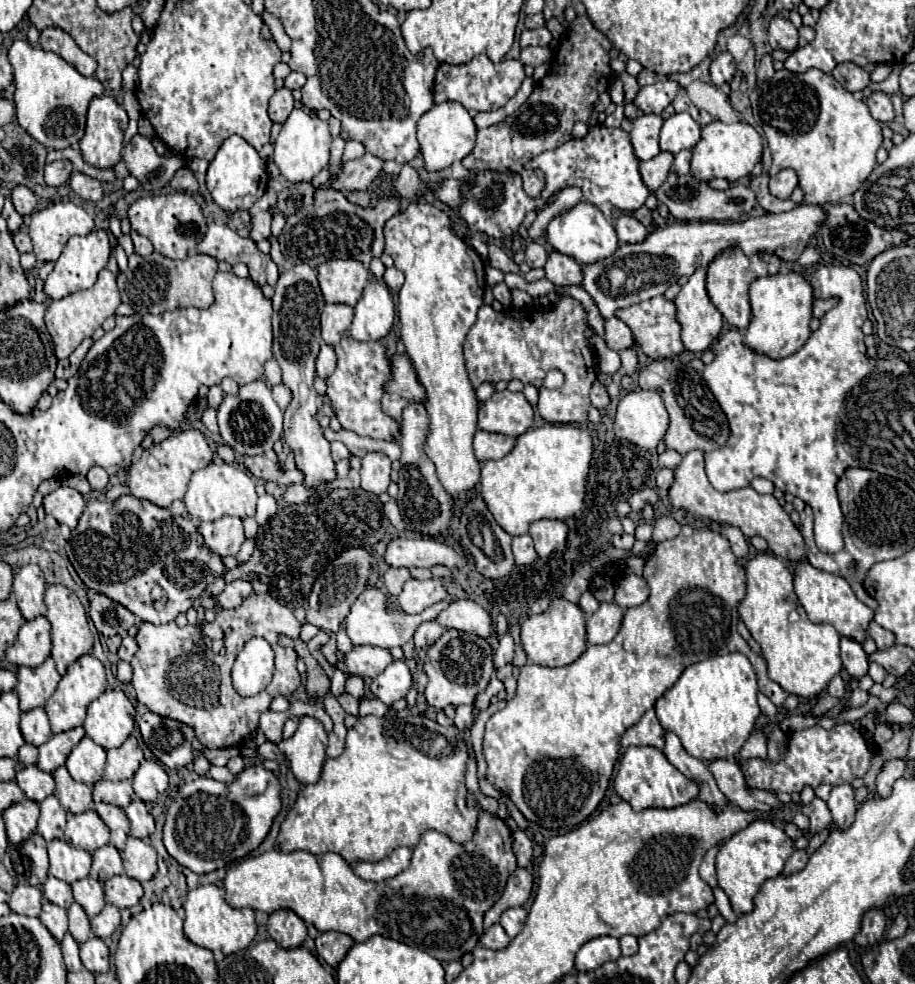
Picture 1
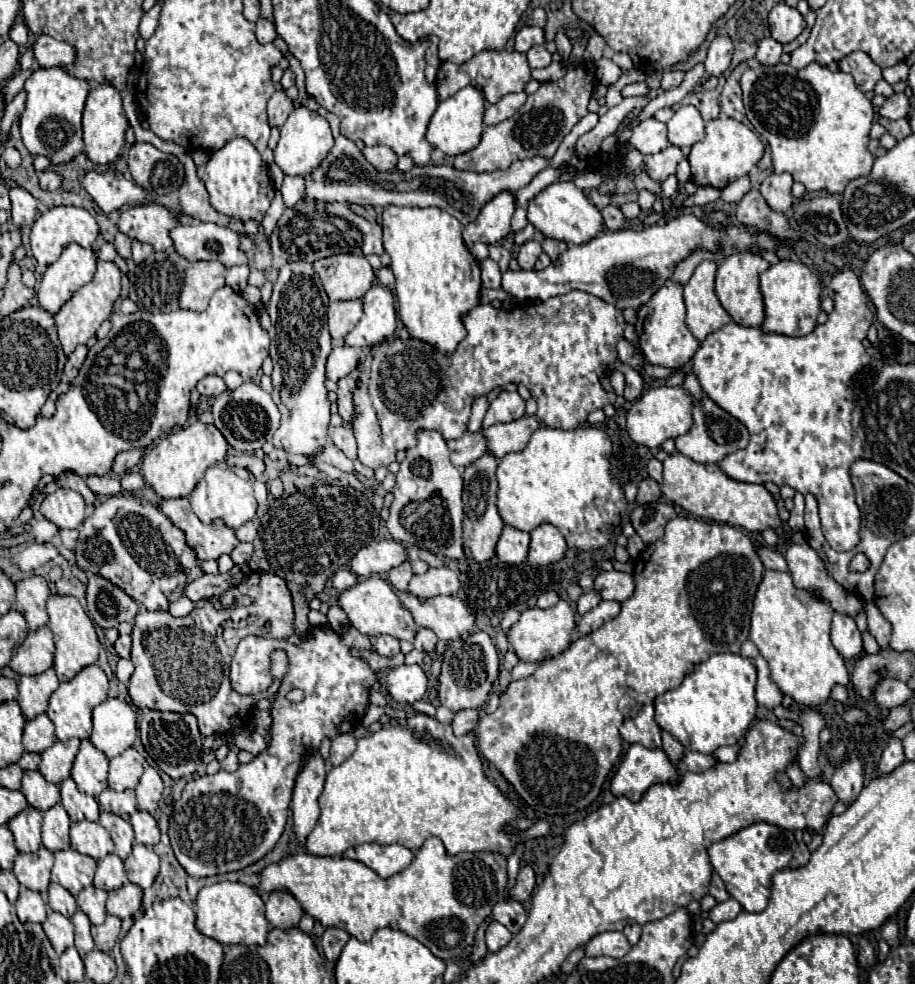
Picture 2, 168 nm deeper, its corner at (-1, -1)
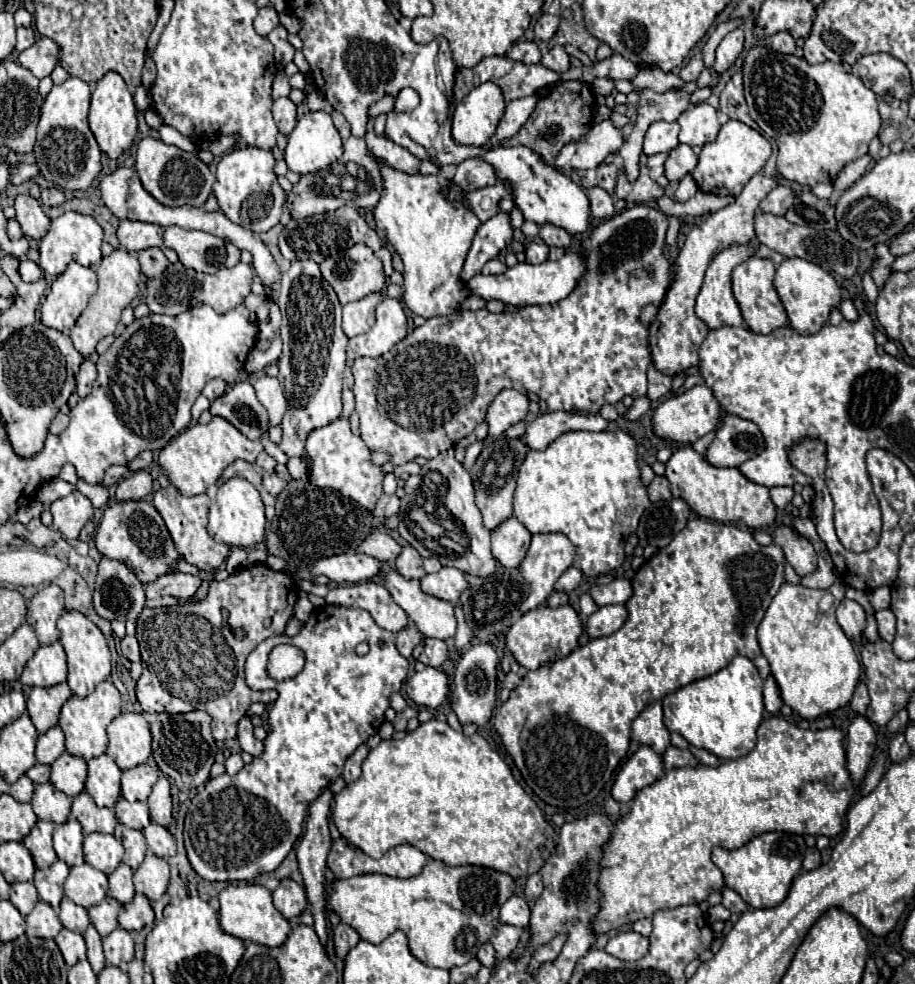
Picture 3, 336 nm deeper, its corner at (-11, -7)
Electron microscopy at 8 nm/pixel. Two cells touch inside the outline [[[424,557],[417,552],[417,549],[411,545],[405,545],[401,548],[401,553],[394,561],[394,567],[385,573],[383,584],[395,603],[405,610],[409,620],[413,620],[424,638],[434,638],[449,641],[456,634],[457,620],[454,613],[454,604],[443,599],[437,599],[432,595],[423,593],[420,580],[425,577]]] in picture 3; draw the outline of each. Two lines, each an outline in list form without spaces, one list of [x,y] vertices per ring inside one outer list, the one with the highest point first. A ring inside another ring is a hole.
[[[405,545],[401,548],[401,553],[394,561],[394,568],[408,579],[421,580],[426,575],[424,557],[411,545]]]
[[[393,567],[390,571],[385,573],[385,579],[383,584],[387,591],[391,593],[391,597],[395,600],[395,603],[405,610],[409,620],[413,620],[419,631],[423,634],[424,638],[434,638],[449,641],[456,634],[457,620],[454,613],[454,604],[449,601],[443,601],[443,599],[437,599],[432,595],[426,595],[423,593],[420,580],[408,579],[403,577],[396,568]]]

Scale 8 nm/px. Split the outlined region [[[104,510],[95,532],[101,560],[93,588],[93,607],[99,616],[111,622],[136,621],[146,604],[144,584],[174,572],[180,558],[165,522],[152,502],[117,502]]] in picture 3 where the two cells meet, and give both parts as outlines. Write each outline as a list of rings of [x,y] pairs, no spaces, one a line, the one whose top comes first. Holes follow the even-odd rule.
[[[146,500],[117,502],[114,505],[105,507],[104,510],[100,520],[97,521],[95,532],[96,548],[100,554],[128,565],[128,569],[131,569],[137,579],[144,584],[155,581],[157,577],[161,577],[165,573],[175,571],[175,564],[180,558],[169,535],[169,531],[165,528],[165,522],[163,522],[161,515],[153,506],[152,502]]]
[[[101,554],[92,598],[93,607],[97,610],[97,614],[111,622],[114,620],[136,621],[146,604],[145,602],[144,583],[141,583],[135,573],[128,569],[128,565]]]

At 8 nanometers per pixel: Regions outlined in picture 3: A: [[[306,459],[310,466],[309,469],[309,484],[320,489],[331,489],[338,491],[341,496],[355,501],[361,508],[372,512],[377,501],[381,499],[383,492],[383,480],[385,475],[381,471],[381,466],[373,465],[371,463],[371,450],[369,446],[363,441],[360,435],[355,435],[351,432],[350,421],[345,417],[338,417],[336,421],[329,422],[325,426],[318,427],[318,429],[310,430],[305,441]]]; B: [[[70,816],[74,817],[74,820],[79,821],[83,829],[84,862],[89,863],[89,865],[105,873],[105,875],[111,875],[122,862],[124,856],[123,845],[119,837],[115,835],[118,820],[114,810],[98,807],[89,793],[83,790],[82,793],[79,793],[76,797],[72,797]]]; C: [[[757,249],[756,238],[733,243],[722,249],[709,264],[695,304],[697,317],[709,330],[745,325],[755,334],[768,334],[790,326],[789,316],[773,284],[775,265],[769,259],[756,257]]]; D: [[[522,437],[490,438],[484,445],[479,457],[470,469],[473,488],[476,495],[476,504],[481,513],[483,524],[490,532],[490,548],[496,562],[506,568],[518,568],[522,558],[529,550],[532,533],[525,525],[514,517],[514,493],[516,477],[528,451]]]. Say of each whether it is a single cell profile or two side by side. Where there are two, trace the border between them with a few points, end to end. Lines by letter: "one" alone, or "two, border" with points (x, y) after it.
A: one
B: two, border (84, 834), (95, 831), (114, 834)
C: two, border (754, 256), (750, 256), (739, 263), (731, 271), (732, 295), (740, 309), (745, 324)
D: two, border (513, 516), (506, 517), (491, 532)

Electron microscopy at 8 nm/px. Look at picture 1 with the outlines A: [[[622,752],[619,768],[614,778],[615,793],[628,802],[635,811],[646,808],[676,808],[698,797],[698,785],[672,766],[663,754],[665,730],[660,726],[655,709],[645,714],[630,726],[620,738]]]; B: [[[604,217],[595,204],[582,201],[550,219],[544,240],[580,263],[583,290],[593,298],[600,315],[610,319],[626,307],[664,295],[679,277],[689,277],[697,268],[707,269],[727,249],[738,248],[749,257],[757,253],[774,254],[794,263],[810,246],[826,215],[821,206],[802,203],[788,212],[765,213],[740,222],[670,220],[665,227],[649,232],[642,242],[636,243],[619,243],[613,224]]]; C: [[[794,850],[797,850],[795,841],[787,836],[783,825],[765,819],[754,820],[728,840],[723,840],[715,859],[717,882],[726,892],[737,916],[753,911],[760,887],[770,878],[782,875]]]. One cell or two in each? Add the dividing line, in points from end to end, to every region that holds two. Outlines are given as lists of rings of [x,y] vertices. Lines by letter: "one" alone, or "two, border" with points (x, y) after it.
A: two, border (662, 749), (649, 745), (630, 745), (622, 750)
B: two, border (618, 242), (617, 247), (608, 256), (598, 261), (582, 263), (580, 265)
C: one

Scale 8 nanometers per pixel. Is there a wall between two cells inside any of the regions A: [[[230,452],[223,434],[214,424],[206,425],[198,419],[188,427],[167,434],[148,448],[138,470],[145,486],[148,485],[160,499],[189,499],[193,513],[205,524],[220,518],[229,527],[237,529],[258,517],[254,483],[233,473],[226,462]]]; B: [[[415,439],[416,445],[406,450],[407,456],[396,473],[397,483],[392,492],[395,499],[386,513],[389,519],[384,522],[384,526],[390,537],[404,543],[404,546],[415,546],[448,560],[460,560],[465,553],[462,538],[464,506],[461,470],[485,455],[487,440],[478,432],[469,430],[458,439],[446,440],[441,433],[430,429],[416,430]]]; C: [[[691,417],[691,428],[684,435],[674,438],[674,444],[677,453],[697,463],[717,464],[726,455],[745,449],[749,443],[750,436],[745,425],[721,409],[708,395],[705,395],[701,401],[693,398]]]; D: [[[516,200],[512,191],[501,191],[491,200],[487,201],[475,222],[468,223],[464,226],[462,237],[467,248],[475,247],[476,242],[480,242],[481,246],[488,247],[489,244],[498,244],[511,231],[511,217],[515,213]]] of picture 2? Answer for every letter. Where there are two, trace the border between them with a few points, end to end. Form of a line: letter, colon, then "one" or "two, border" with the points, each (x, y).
A: two, border (227, 466), (209, 466), (188, 494), (188, 498)
B: two, border (446, 440), (447, 458), (460, 470)
C: one
D: one

